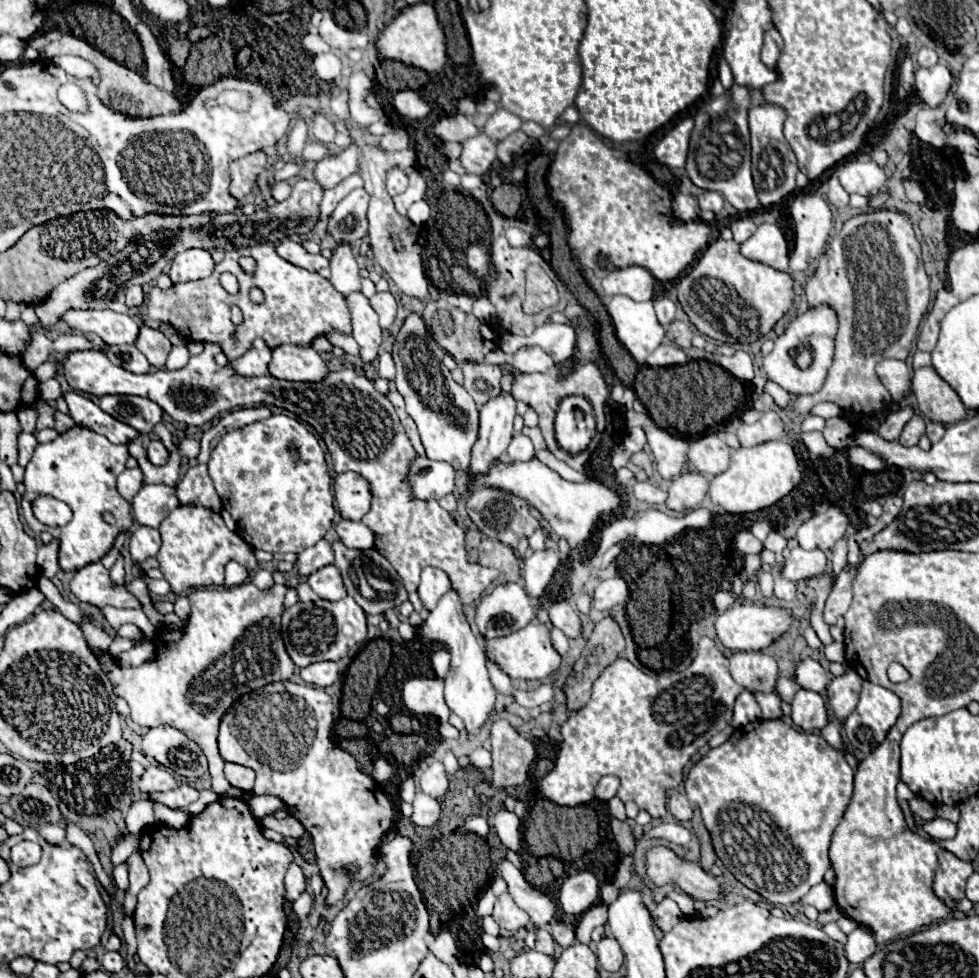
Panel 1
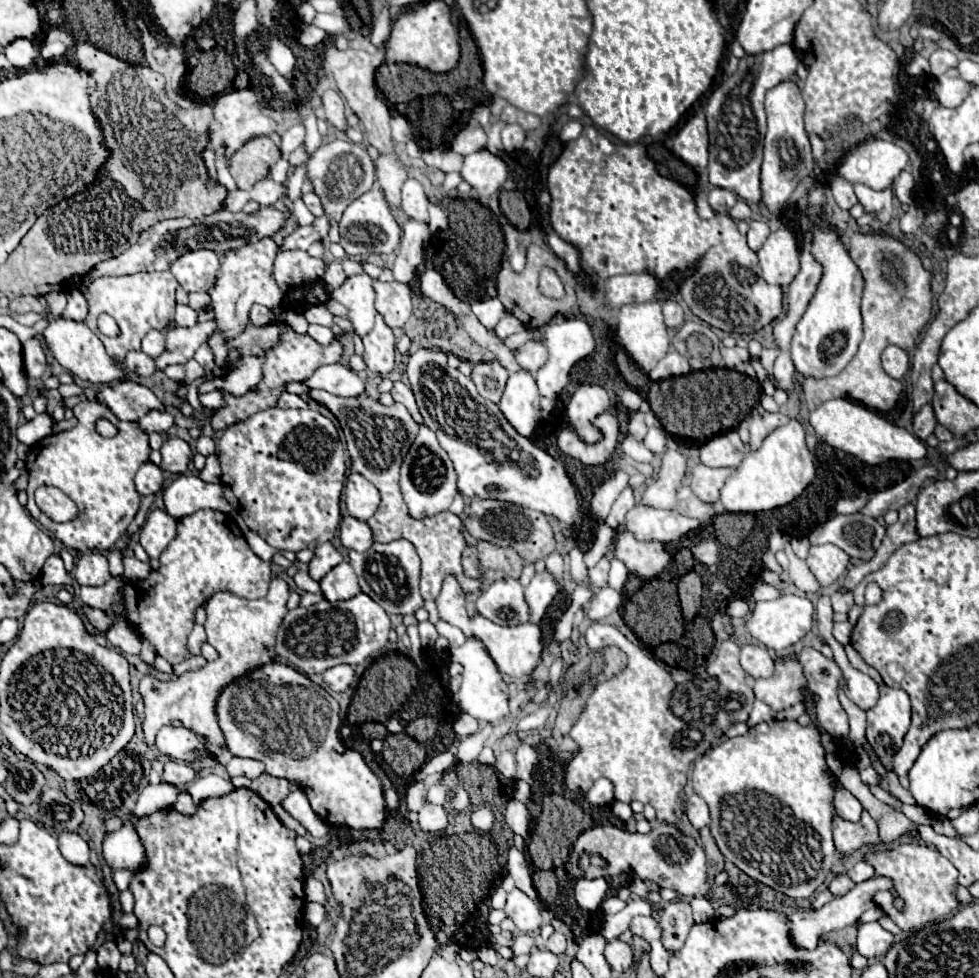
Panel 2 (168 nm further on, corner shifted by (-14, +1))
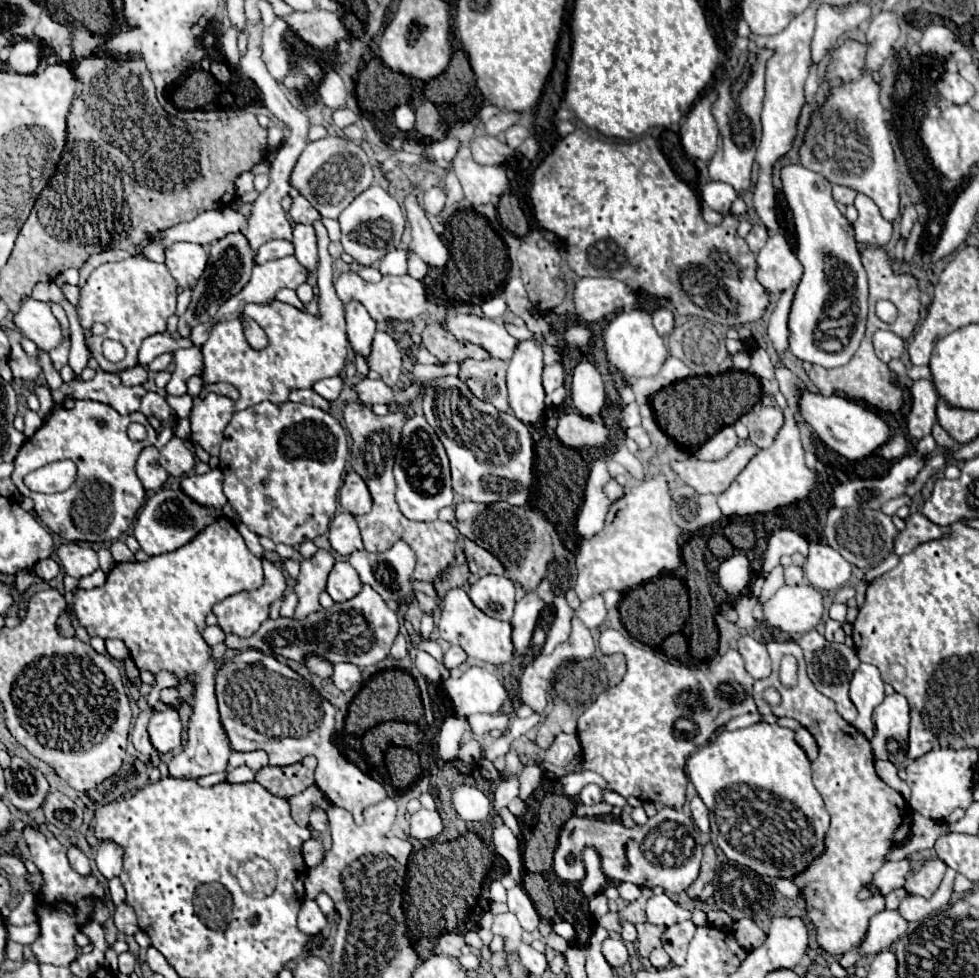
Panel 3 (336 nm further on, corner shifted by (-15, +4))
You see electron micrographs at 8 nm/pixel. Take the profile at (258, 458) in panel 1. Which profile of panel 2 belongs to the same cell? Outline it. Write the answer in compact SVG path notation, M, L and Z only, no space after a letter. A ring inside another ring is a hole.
M272 407L272 409L258 411L252 417L230 425L220 435L218 459L220 459L220 465L222 465L222 487L224 487L226 501L234 507L234 499L236 499L236 509L240 511L246 525L254 533L258 533L264 541L268 541L268 545L272 545L274 549L280 549L280 551L294 551L296 553L296 551L302 551L302 549L314 551L320 543L334 539L334 535L338 531L338 523L340 523L340 493L342 493L342 487L344 487L344 481L346 481L346 463L344 463L344 447L340 443L338 431L336 431L336 427L330 419L326 419L324 415L310 411L310 409L276 409L276 407Z

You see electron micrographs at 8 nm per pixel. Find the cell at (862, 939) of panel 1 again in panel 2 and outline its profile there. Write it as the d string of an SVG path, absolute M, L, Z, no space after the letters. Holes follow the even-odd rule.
M866 923L858 929L858 953L868 959L880 959L890 945L894 943L894 935L884 931L878 923Z

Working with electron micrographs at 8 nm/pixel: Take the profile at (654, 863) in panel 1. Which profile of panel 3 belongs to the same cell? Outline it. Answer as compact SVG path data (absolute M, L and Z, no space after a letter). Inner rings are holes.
M661 808L643 826L625 828L619 820L599 820L571 816L559 834L559 844L553 856L553 870L565 882L581 882L585 878L583 848L591 846L601 856L601 870L617 882L633 882L641 888L661 886L665 892L679 894L691 886L699 874L703 842L699 828L681 810Z

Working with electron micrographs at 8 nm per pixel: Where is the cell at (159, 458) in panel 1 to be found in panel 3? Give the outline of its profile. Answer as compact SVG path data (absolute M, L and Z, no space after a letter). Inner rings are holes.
M173 436L163 448L161 448L161 458L159 464L171 474L171 476L185 476L193 470L195 466L195 456L193 452L183 444L183 440L179 440L177 436Z

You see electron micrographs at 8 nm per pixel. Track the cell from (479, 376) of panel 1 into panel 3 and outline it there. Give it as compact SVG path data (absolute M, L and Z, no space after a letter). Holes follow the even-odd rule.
M497 358L487 360L463 360L459 378L469 386L475 398L491 402L499 412L511 412L505 386L507 362Z

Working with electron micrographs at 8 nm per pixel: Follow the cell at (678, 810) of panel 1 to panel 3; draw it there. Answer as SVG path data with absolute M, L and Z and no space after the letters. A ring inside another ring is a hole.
M695 796L689 806L691 806L691 816L693 816L693 822L697 824L697 828L701 832L709 832L709 812L707 812L707 806L703 804L703 800L699 796Z

